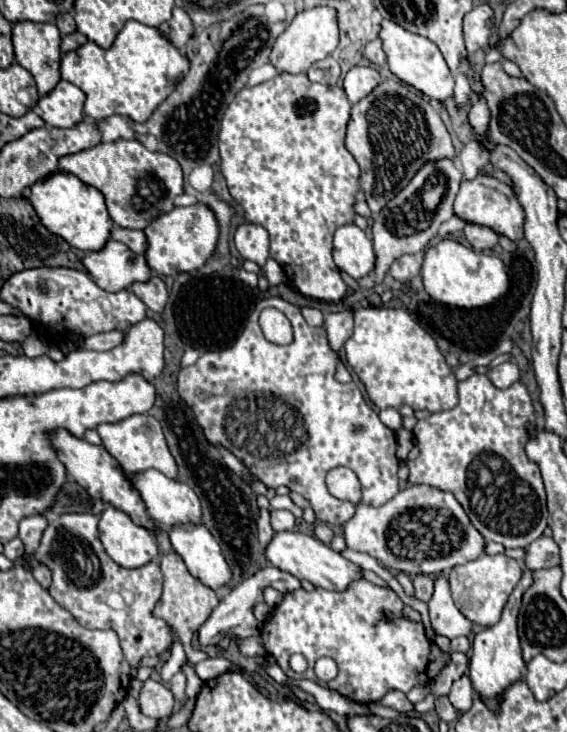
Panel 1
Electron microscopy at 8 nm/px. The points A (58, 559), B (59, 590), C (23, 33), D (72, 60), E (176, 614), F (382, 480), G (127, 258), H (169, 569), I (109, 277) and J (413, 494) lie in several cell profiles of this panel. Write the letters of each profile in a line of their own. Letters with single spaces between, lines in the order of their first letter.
A B
C
D
E H
F
G I
J

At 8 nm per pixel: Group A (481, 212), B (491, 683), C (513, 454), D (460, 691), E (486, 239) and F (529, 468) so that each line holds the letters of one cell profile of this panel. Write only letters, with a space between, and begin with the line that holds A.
A
B
C F
D
E

